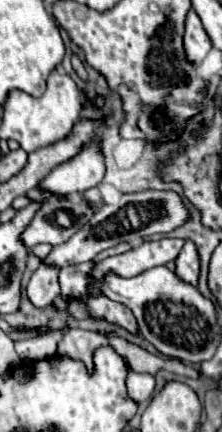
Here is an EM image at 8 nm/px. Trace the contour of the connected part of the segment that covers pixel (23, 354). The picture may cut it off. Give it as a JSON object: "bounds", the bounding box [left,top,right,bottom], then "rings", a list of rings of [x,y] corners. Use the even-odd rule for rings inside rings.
{"bounds":[16,330,64,360],"rings":[[[54,330],[46,336],[28,338],[24,342],[16,342],[16,352],[22,360],[46,360],[56,354],[56,344],[60,342],[64,330]]]}

